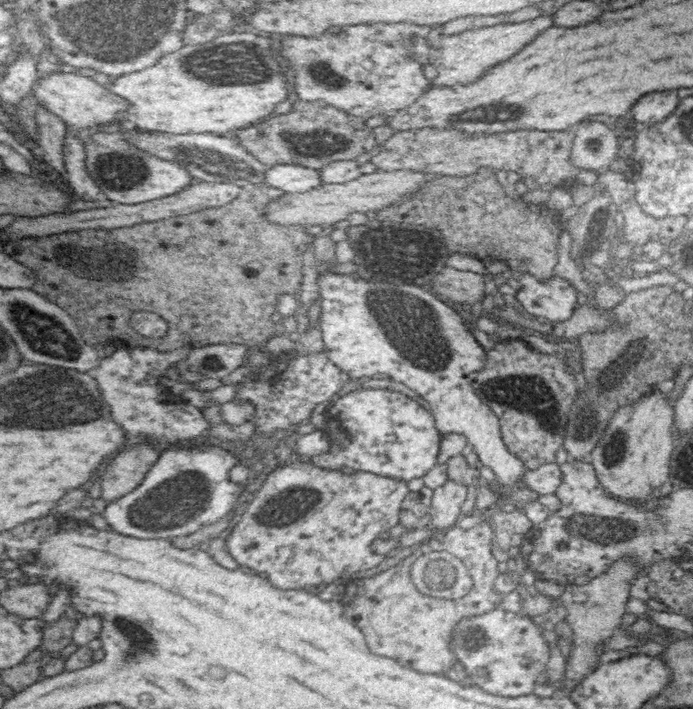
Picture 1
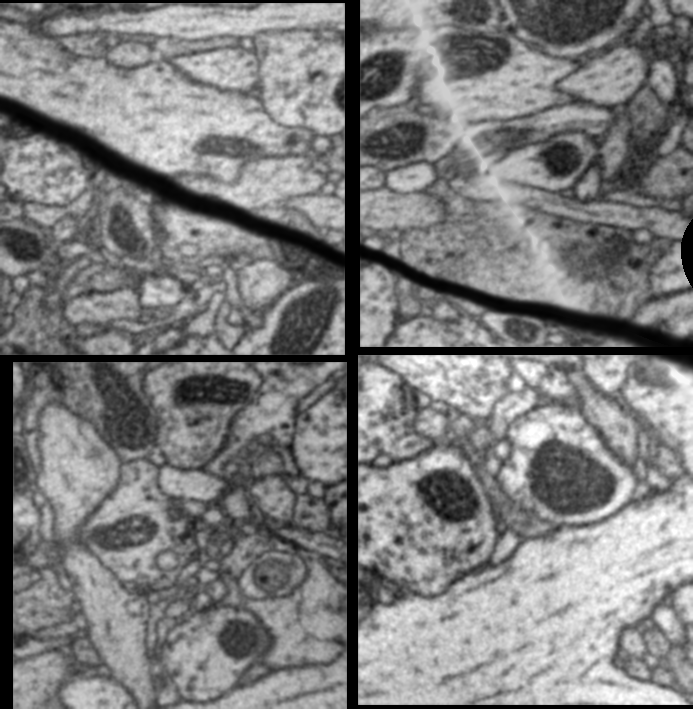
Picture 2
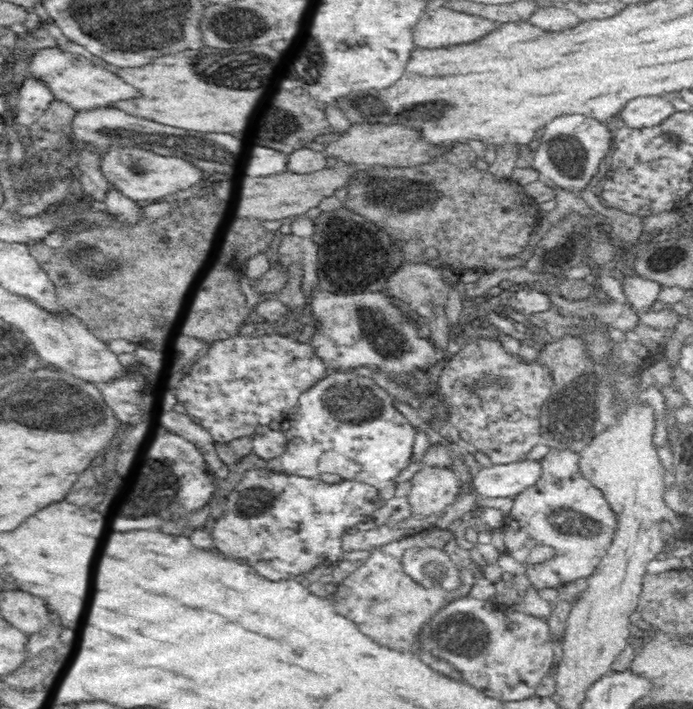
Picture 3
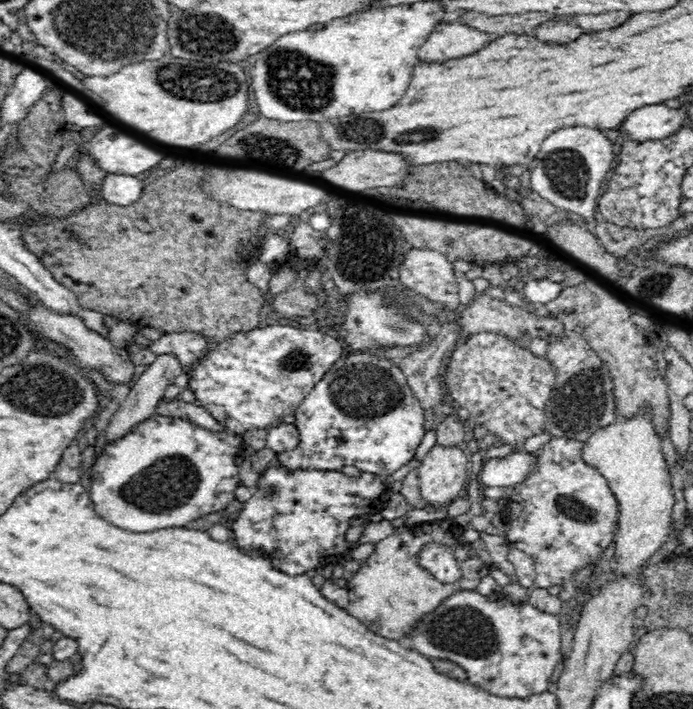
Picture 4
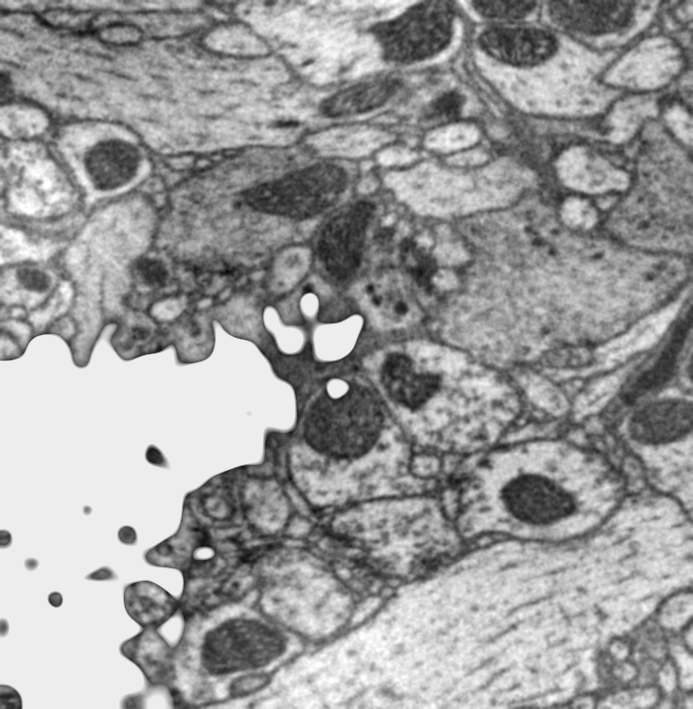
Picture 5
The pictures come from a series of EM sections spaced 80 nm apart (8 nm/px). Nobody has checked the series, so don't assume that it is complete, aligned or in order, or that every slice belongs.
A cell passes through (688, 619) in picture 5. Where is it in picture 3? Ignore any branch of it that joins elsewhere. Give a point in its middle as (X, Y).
(21, 611)

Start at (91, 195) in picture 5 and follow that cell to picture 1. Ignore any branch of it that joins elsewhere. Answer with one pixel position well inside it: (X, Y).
(593, 148)

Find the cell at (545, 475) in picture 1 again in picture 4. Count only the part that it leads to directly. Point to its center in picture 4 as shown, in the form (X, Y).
(512, 469)

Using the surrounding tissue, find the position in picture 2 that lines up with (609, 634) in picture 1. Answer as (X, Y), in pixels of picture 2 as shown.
(106, 647)

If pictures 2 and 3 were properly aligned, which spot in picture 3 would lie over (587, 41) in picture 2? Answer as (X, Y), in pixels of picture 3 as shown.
(119, 52)

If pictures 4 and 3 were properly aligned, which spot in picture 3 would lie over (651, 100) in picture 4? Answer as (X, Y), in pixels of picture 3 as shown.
(651, 90)

